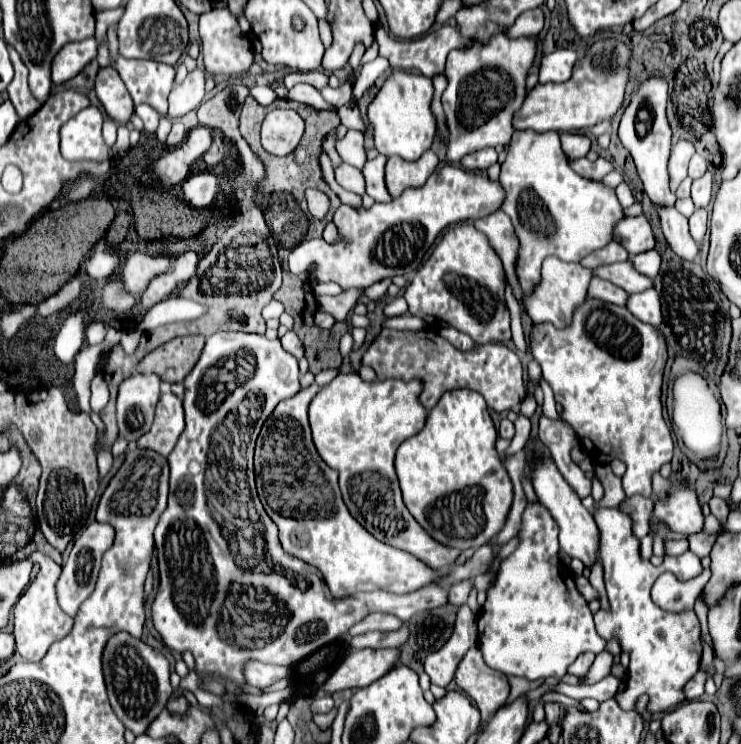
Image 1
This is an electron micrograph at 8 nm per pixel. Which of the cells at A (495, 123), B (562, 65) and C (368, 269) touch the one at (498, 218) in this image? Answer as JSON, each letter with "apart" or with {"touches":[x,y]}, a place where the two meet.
{"A":"apart","B":"apart","C":{"touches":[486,215]}}

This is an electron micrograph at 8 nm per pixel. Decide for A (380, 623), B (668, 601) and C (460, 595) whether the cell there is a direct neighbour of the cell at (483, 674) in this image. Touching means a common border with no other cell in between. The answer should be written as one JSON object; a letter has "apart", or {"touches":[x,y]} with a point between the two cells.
{"A":"apart","B":"apart","C":"apart"}

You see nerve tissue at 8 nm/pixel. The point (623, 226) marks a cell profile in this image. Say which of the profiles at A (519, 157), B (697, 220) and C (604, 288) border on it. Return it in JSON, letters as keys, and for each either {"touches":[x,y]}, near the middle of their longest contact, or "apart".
{"A":{"touches":[614,225]},"B":"apart","C":"apart"}

